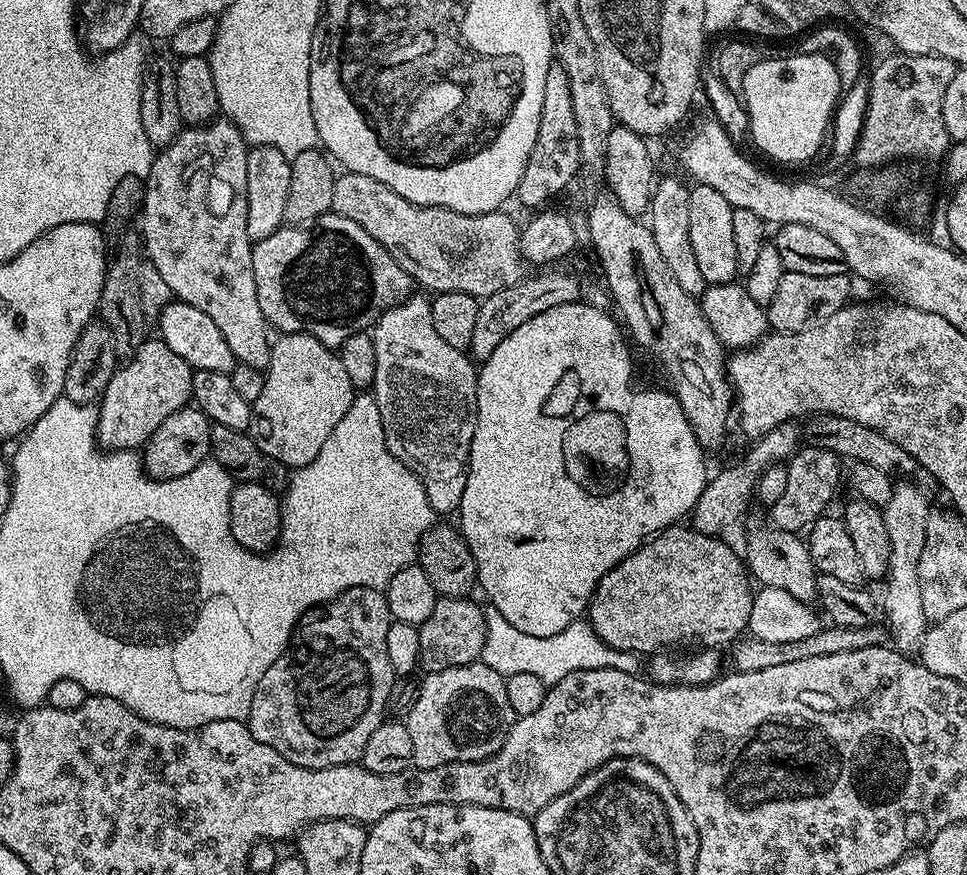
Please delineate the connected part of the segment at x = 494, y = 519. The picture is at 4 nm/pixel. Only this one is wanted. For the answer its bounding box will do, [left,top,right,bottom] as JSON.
[458,303,710,638]

